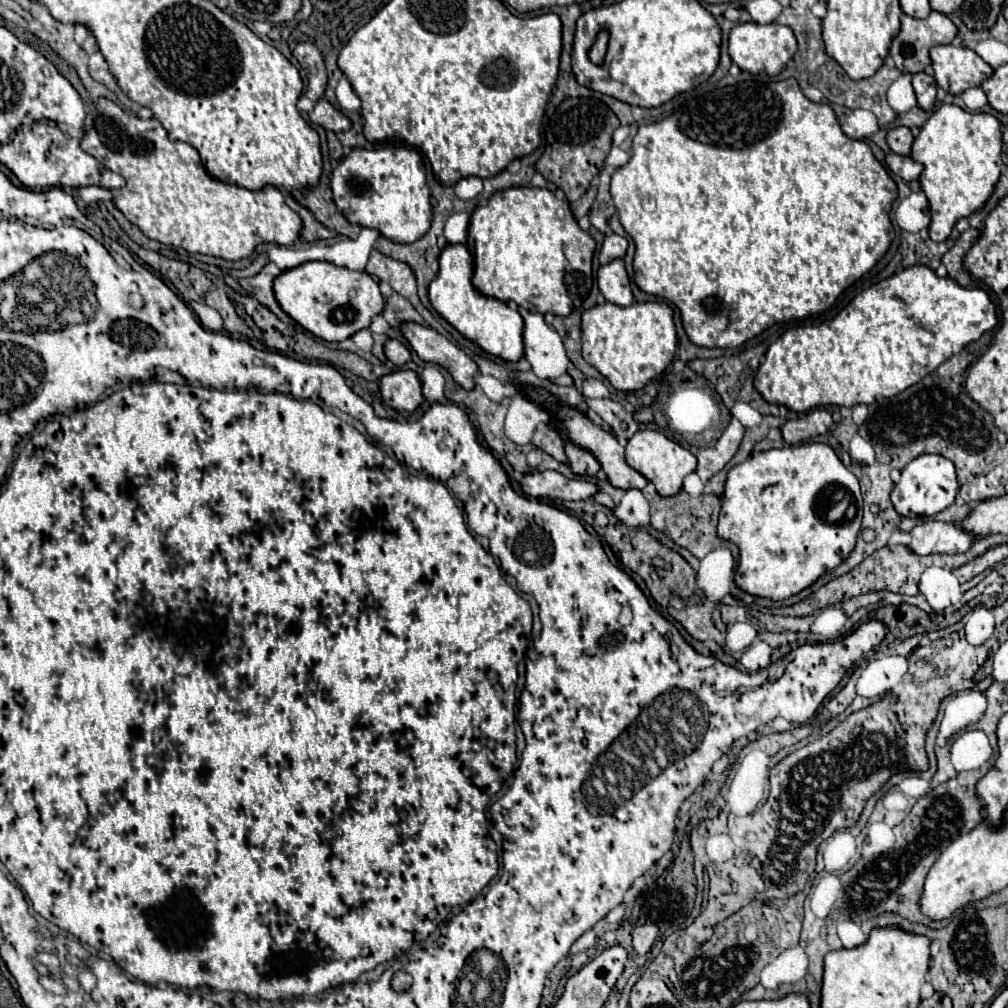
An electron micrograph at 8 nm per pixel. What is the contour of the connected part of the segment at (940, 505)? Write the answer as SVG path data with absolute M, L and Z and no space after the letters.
M923 454L901 470L901 478L891 492L891 502L901 516L927 518L949 508L957 494L957 476L951 460L937 454Z

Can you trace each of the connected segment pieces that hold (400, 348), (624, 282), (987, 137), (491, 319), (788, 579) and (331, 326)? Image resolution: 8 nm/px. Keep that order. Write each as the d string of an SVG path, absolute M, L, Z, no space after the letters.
M389 338L385 342L385 356L395 364L395 366L403 366L411 354L409 354L409 348L401 342L401 340L395 340L395 338Z
M621 258L599 268L597 284L599 284L599 290L607 302L617 304L617 306L629 306L633 302L629 276L625 272Z
M943 104L915 138L911 158L923 164L919 184L931 206L929 236L941 242L959 218L981 210L989 200L1001 174L1001 124L991 114L971 114L959 106Z
M449 244L439 256L439 272L429 286L431 306L453 324L465 338L479 344L485 352L499 356L507 362L517 362L523 356L523 318L517 310L495 298L485 298L471 284L473 256L463 244Z
M819 442L759 452L733 466L725 482L721 504L717 536L739 548L735 584L753 596L773 602L799 594L847 560L857 544L863 520L859 480L841 464L831 446Z
M305 262L285 270L273 280L273 290L285 314L313 336L327 342L341 342L355 332L369 328L373 316L377 316L385 304L377 280L367 272L353 272L331 262Z

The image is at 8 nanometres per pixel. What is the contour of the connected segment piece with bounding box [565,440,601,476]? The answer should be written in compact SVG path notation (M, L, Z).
M569 440L565 442L565 454L567 454L571 470L577 476L597 476L597 472L601 470L599 462L587 450L581 450L581 448L573 446Z

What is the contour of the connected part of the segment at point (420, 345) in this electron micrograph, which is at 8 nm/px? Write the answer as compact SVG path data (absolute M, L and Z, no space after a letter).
M403 322L399 332L421 360L439 364L453 376L459 386L467 390L475 386L473 374L477 372L477 364L437 330L421 326L417 322Z

